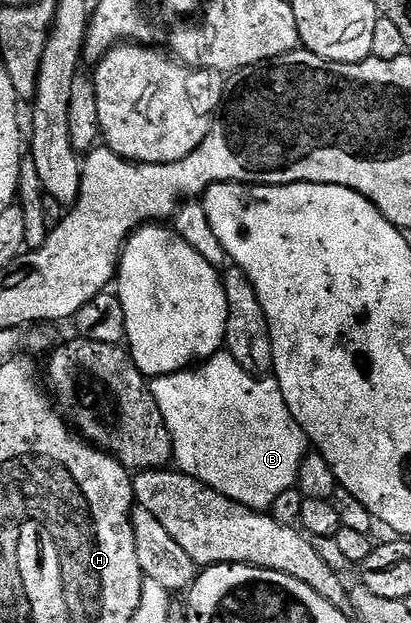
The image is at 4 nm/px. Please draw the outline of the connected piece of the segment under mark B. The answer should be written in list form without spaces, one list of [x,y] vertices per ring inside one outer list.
[[[220,354],[190,370],[156,376],[150,385],[173,438],[173,460],[178,471],[219,492],[226,492],[229,499],[256,510],[270,509],[279,494],[296,487],[303,467],[305,437],[302,426],[293,418],[281,394],[278,380],[250,376],[230,354]]]

